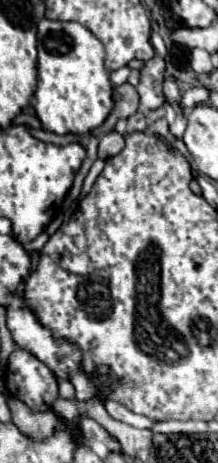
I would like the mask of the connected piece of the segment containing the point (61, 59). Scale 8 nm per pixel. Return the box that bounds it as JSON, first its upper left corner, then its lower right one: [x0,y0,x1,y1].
[34,19,112,133]

